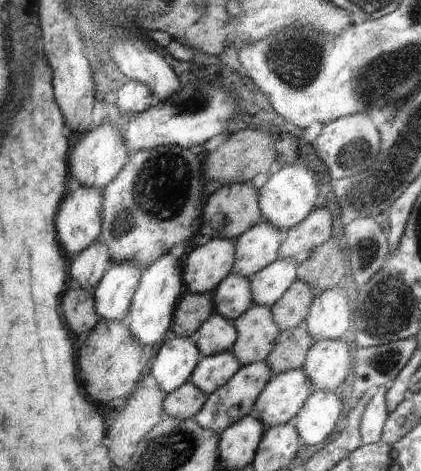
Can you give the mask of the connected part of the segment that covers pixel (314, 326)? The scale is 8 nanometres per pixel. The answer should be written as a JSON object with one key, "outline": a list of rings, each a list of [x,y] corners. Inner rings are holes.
{"outline":[[[332,288],[318,294],[304,327],[314,340],[340,340],[350,327],[350,309],[342,289]]]}

